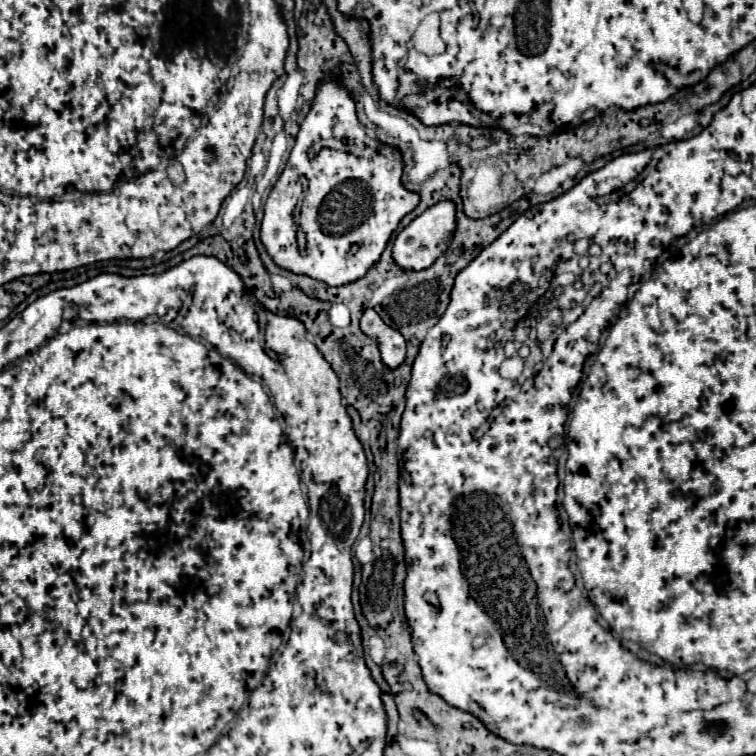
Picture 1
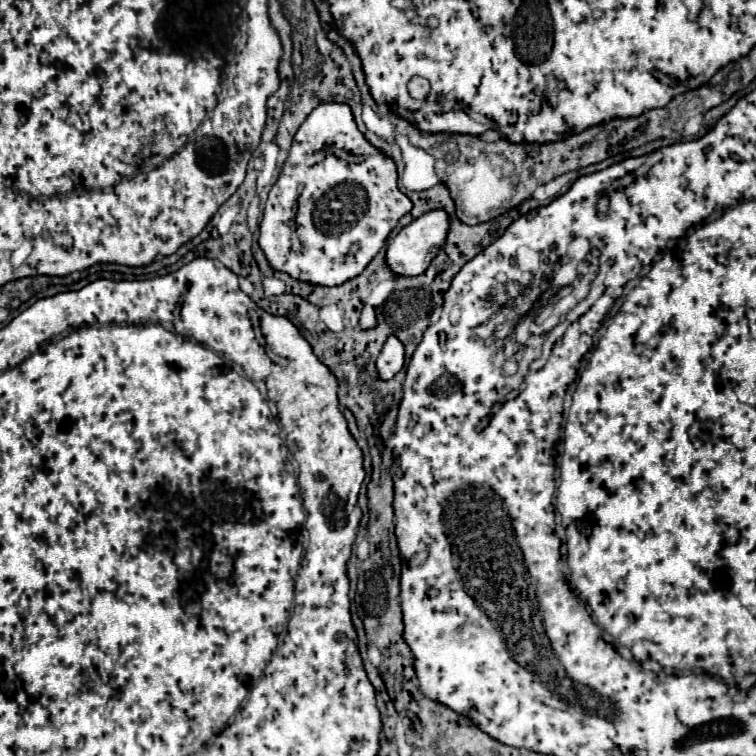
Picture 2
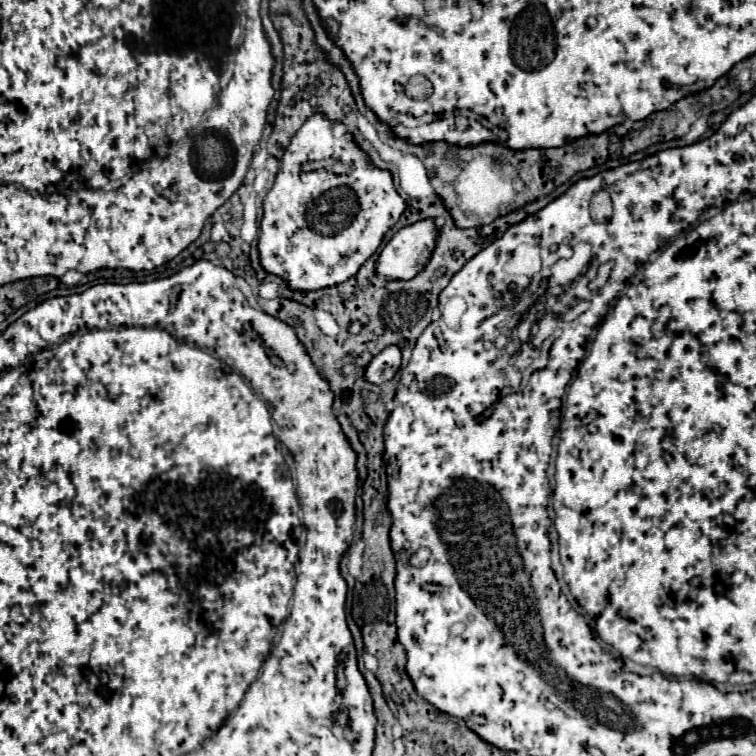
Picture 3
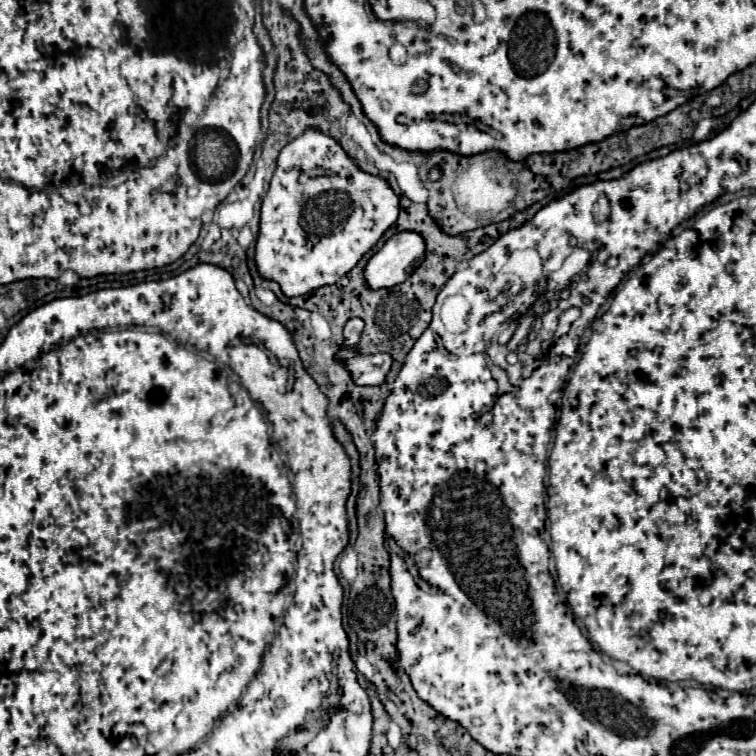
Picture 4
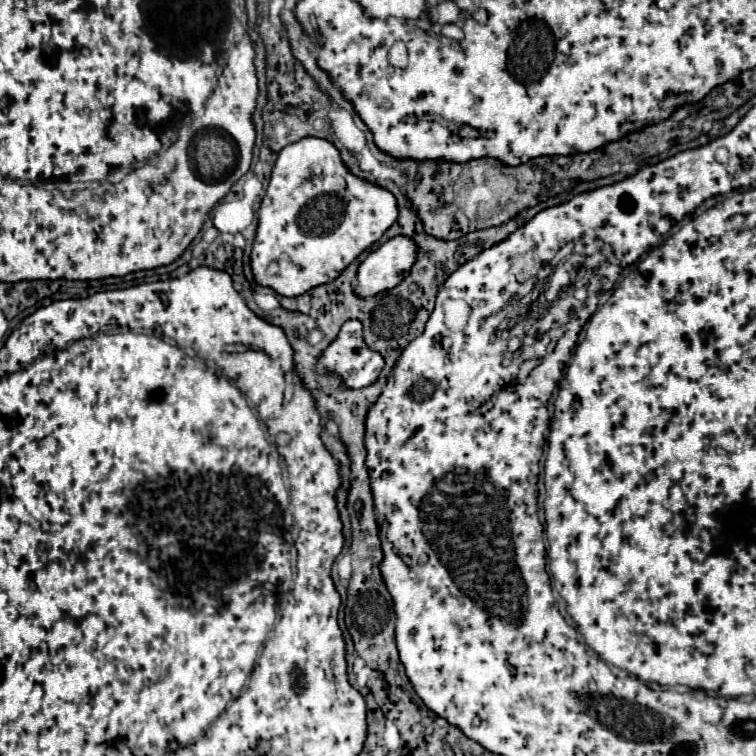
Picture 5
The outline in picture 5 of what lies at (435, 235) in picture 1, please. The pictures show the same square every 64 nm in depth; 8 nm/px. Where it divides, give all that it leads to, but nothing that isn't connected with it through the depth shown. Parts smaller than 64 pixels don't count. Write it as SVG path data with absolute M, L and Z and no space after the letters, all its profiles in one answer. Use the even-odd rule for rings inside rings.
M394 236L388 242L384 242L378 250L370 252L368 258L358 268L358 286L356 294L376 296L382 290L390 290L396 284L400 284L412 264L416 262L418 246L408 236Z

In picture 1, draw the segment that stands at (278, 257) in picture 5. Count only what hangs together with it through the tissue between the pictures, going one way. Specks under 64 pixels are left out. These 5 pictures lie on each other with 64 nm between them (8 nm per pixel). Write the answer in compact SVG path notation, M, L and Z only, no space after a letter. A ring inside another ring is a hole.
M340 76L338 82L330 80L318 84L316 98L300 126L288 164L264 204L260 240L280 268L296 274L306 274L326 282L328 286L342 286L364 278L366 272L380 262L380 256L396 232L400 220L418 206L420 196L418 192L402 186L404 162L400 150L384 144L374 144L374 150L370 152L370 142L372 140L366 136L364 126L358 122L354 100L342 86Z

